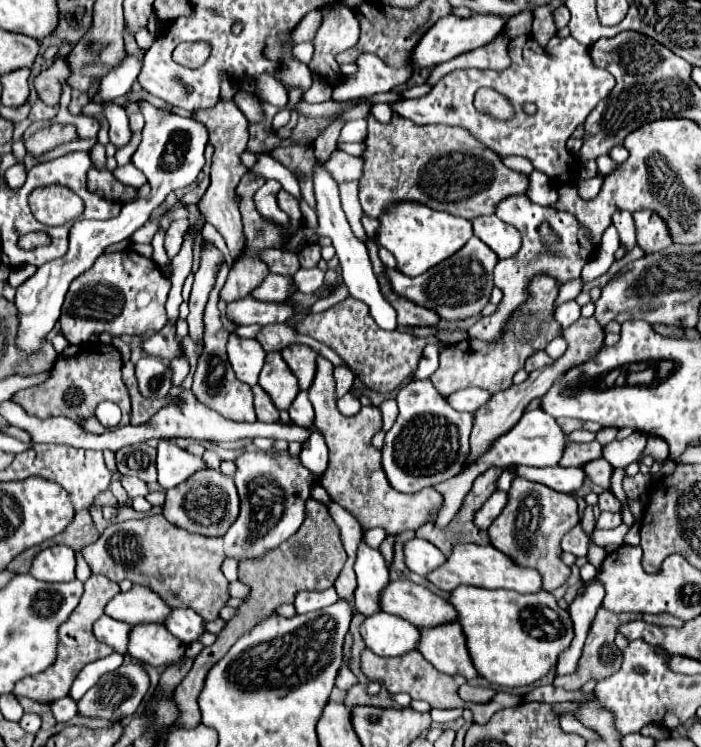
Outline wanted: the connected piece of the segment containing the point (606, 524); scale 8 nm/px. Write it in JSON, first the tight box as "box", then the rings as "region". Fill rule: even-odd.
{"box":[597,512,623,528],"region":[[[601,512],[601,516],[597,518],[597,526],[599,528],[615,528],[621,522],[623,520],[621,520],[621,514],[619,512]]]}

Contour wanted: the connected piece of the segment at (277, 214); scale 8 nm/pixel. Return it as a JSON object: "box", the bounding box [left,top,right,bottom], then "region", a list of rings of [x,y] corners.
{"box":[255,180,289,226],"region":[[[267,180],[267,182],[257,190],[257,194],[255,194],[255,206],[257,206],[257,210],[259,210],[265,218],[277,222],[279,226],[287,226],[287,224],[289,224],[289,216],[277,206],[279,190],[281,190],[281,184],[279,184],[277,180]]]}

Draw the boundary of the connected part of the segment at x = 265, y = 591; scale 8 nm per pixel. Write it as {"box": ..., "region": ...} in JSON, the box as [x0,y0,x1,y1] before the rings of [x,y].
{"box":[173,500,347,726],"region":[[[307,500],[307,520],[303,526],[289,538],[289,542],[283,542],[283,546],[277,546],[271,550],[271,554],[265,554],[263,558],[247,558],[239,560],[239,582],[249,586],[249,594],[245,602],[237,608],[237,614],[225,624],[225,628],[217,634],[215,644],[207,646],[201,650],[201,654],[195,658],[195,664],[191,672],[183,678],[183,682],[175,688],[173,698],[177,706],[181,708],[181,716],[177,724],[185,726],[195,726],[201,722],[201,712],[197,706],[197,696],[203,688],[207,672],[217,664],[227,650],[245,634],[249,632],[255,624],[265,620],[269,614],[275,612],[277,606],[281,604],[291,604],[295,594],[301,590],[325,590],[331,588],[347,560],[347,554],[341,544],[339,536],[339,526],[333,522],[329,510],[317,502],[317,500]]]}

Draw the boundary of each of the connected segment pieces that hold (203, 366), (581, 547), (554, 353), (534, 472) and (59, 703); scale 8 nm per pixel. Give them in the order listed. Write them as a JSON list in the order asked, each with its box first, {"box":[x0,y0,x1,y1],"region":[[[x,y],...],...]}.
[{"box":[193,288,257,422],"region":[[[213,288],[211,290],[211,298],[207,302],[207,310],[205,310],[205,316],[207,318],[207,334],[203,336],[205,338],[205,346],[203,346],[203,352],[197,360],[197,368],[195,368],[195,374],[193,374],[193,394],[195,398],[205,404],[207,408],[219,412],[223,418],[227,420],[235,420],[235,422],[255,422],[257,416],[255,416],[255,410],[253,410],[253,394],[251,394],[251,388],[243,382],[239,382],[235,378],[235,372],[231,370],[231,364],[227,362],[227,350],[225,350],[225,344],[227,344],[227,330],[223,330],[223,324],[221,324],[221,314],[217,310],[217,302],[219,302],[219,290]]]},{"box":[561,524,588,557],"region":[[[577,524],[575,528],[571,528],[561,540],[561,548],[563,551],[570,552],[577,557],[586,556],[588,552],[588,537],[583,528]]]},{"box":[545,336,567,360],"region":[[[559,336],[559,338],[555,338],[555,340],[547,346],[545,352],[547,352],[553,360],[557,360],[557,358],[561,358],[561,356],[565,354],[565,350],[567,350],[567,342],[565,342],[563,336]]]},{"box":[515,466,585,492],"region":[[[517,466],[515,476],[527,478],[531,482],[545,484],[557,492],[575,492],[581,488],[585,480],[583,468],[563,468],[563,466],[551,466],[551,468],[529,468],[529,466]]]},{"box":[51,696,77,722],"region":[[[65,696],[65,698],[55,700],[51,704],[51,712],[53,712],[53,716],[55,716],[57,722],[69,722],[75,716],[75,712],[77,712],[77,704],[69,696]]]}]

